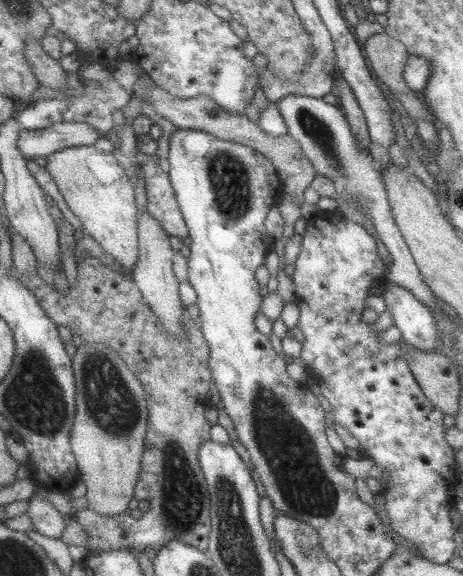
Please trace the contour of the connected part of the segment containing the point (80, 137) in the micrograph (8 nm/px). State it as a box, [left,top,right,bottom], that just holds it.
[19,122,105,160]

